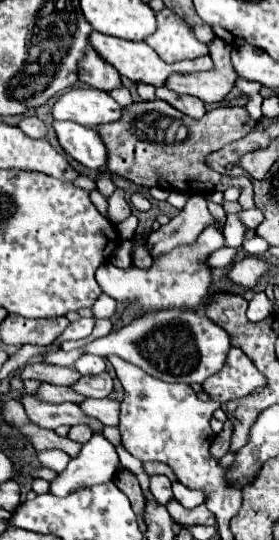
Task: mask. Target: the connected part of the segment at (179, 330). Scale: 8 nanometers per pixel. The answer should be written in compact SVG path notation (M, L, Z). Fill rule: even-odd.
M159 310L159 314L135 318L127 326L89 342L85 346L85 352L97 356L117 354L163 382L201 384L223 368L229 348L229 334L221 326L211 322L205 314L195 310Z

